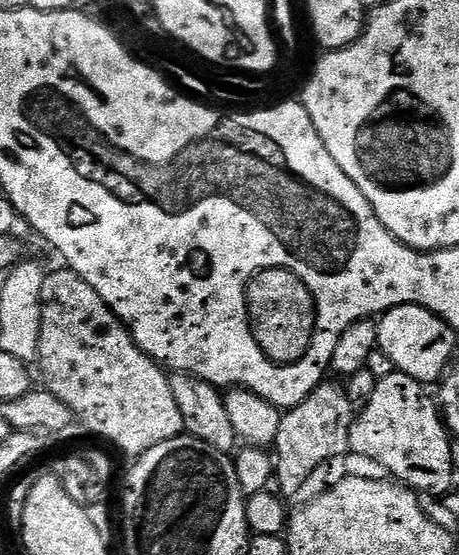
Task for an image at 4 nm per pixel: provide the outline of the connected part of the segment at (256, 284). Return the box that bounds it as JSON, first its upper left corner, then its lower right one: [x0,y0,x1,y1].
[242,262,328,370]

